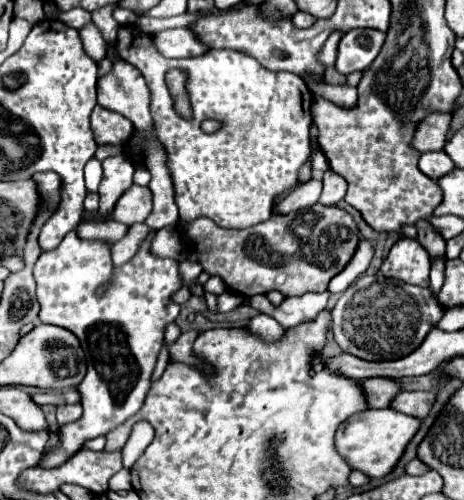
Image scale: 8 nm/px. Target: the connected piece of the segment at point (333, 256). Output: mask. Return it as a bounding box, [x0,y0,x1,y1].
[177,204,359,296]

